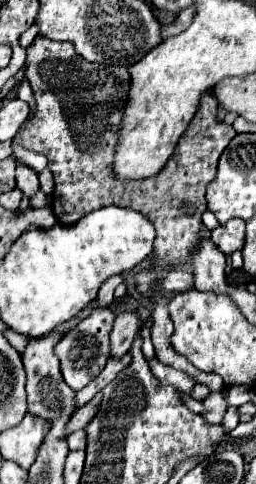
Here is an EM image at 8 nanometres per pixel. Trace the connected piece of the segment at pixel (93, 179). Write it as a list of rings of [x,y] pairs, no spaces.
[[[35,37],[33,45],[27,47],[25,75],[27,75],[27,79],[31,83],[31,89],[33,89],[35,109],[33,109],[33,115],[27,119],[27,123],[21,129],[21,145],[25,149],[29,149],[29,151],[43,153],[49,159],[49,169],[53,171],[53,177],[55,177],[55,191],[51,195],[53,197],[51,209],[53,209],[57,221],[65,223],[65,225],[71,225],[79,217],[85,217],[87,213],[91,213],[93,209],[101,209],[105,205],[117,205],[117,207],[129,207],[133,211],[139,211],[141,215],[145,215],[155,225],[157,237],[155,237],[155,251],[153,251],[153,257],[155,257],[153,269],[147,269],[147,271],[141,271],[141,273],[135,275],[137,291],[151,297],[153,303],[155,303],[153,317],[151,317],[153,319],[151,337],[153,337],[153,345],[155,345],[155,355],[163,365],[171,365],[175,369],[181,369],[181,371],[189,373],[197,383],[209,385],[211,391],[223,389],[225,385],[223,385],[221,377],[217,377],[215,373],[197,373],[197,369],[193,369],[193,365],[189,365],[189,361],[185,357],[175,353],[175,349],[171,345],[173,321],[169,319],[169,313],[167,313],[169,299],[165,299],[163,295],[153,291],[153,289],[159,289],[159,279],[165,277],[165,271],[171,271],[177,265],[189,261],[191,251],[199,241],[201,215],[207,209],[207,201],[205,201],[207,185],[217,175],[217,161],[219,161],[223,149],[237,135],[231,129],[231,125],[217,119],[217,113],[219,113],[217,99],[213,95],[205,95],[205,99],[201,99],[201,109],[197,111],[197,115],[193,117],[189,129],[185,131],[185,135],[177,143],[175,155],[169,159],[167,167],[157,177],[127,183],[127,181],[115,179],[111,175],[111,161],[113,161],[115,143],[117,143],[117,135],[119,135],[119,125],[121,125],[121,117],[123,117],[123,103],[127,99],[127,91],[129,91],[129,85],[131,85],[131,77],[127,73],[127,67],[109,67],[109,65],[101,65],[101,63],[89,63],[83,57],[77,57],[73,45],[69,45],[67,41],[57,43],[57,41],[49,41],[47,37]]]

